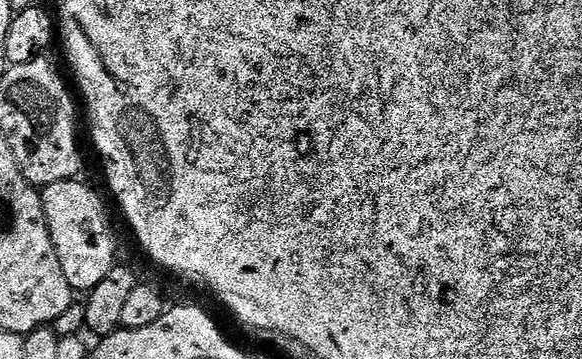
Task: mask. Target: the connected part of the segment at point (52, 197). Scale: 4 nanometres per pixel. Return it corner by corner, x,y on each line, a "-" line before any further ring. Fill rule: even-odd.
73,179
71,181
63,181
62,183
50,183
43,186
40,198
42,199
42,207
44,208
44,214
46,215
46,223
50,227
50,239
54,243
54,251
58,251
58,263
62,263
62,272
66,274
66,279
70,283
70,287
74,291
87,291
98,287
98,283
102,283
102,279
106,279
106,275
110,275
110,271
118,263
118,257
116,257
116,237
112,234
112,221
108,218
108,209
104,206
104,201
91,189
88,185
83,185
83,180

